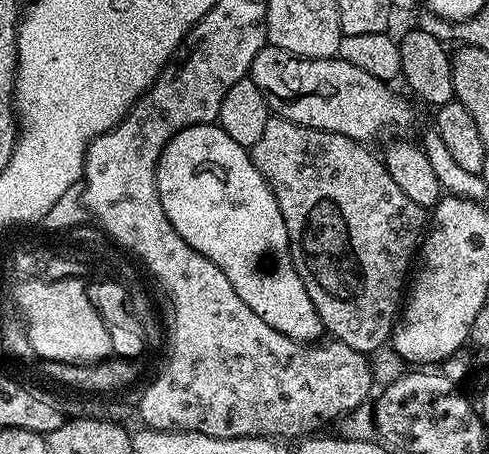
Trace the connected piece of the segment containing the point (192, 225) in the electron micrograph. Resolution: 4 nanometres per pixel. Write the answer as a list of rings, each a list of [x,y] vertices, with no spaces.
[[[215,123],[186,127],[165,145],[155,170],[155,184],[161,209],[165,209],[165,217],[169,217],[175,232],[229,277],[229,285],[237,289],[237,297],[241,297],[265,325],[273,325],[277,333],[300,341],[315,341],[324,334],[321,317],[291,260],[291,242],[277,197],[273,197],[273,189],[269,189],[265,177],[261,177],[248,148],[237,145],[237,141]]]

